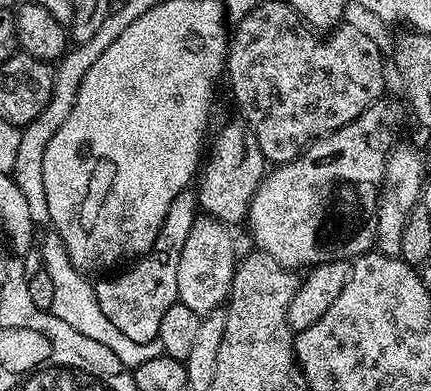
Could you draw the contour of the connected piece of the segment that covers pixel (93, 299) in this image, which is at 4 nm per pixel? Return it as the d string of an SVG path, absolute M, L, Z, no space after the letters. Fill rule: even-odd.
M49 230L45 241L40 241L39 247L45 263L44 271L51 274L51 282L54 283L53 301L51 302L51 311L54 316L67 322L67 326L79 330L79 334L83 334L86 338L91 338L93 341L107 346L107 350L111 350L111 354L115 354L115 358L119 358L119 362L123 362L125 367L130 370L139 367L150 358L165 355L163 342L159 342L157 339L151 342L131 342L131 338L127 338L127 334L122 334L107 319L107 314L103 314L103 310L99 310L96 287L86 273L78 271L77 267L73 265L56 230Z

